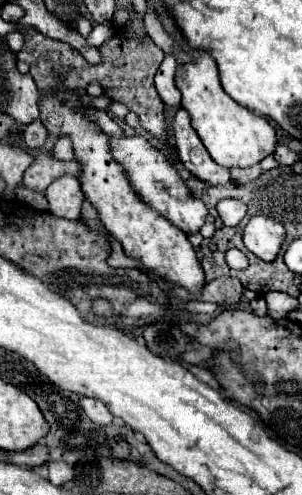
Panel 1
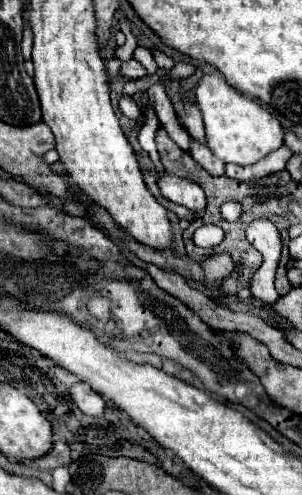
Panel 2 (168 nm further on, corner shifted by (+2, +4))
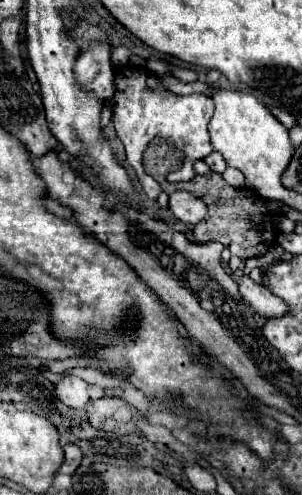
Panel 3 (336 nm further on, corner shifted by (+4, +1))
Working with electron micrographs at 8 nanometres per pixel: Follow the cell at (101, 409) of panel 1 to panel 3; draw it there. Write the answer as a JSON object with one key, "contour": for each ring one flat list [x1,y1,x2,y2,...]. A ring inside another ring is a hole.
{"contour":[[64,377,54,385,56,397,72,407,72,409,84,409,86,403,90,401,88,397,88,385,80,377]]}

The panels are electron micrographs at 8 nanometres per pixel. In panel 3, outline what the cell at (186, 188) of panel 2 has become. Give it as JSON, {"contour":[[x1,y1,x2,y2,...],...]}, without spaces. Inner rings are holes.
{"contour":[[176,191,176,193,170,195,170,211,182,223,196,225,198,221,204,219,206,205,200,199,196,199,192,193,188,193,188,191]]}

